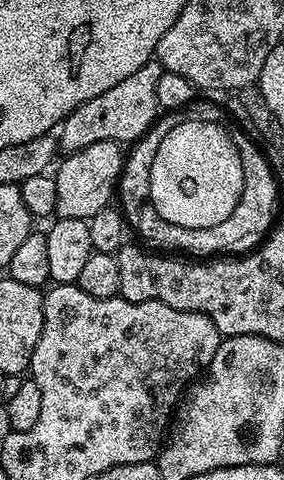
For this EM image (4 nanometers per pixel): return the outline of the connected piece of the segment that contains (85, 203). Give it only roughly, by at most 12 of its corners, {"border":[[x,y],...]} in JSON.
{"border":[[89,144],[58,163],[61,218],[112,205],[125,150]]}

